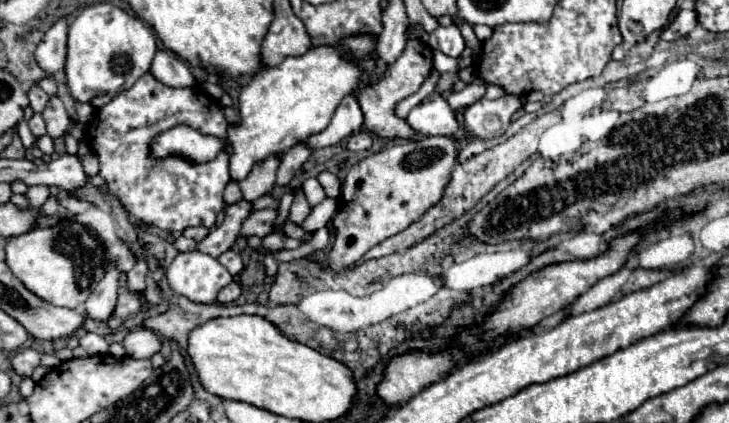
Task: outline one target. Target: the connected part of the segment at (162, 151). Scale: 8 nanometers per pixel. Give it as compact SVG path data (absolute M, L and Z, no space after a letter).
M175 126L153 140L151 154L155 158L177 154L193 162L207 162L207 160L213 160L223 146L225 146L225 140L221 138L203 136L189 126Z

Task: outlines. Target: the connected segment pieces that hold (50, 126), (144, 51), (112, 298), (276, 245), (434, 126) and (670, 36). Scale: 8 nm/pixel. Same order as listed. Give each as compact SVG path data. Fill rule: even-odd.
M51 96L47 108L43 110L43 118L45 118L45 124L47 124L47 134L51 138L61 138L71 128L71 120L67 116L67 110L57 96Z
M109 2L91 4L83 8L69 26L65 82L77 102L89 102L91 98L103 94L117 96L149 72L155 52L157 38L139 18Z
M115 266L105 272L103 280L97 284L95 292L85 302L89 318L107 320L113 314L117 296L119 296L119 276L121 276L121 272Z
M271 232L267 234L263 240L261 240L261 246L265 250L281 250L281 248L297 248L301 242L299 240L293 240L293 238L281 238L279 234Z
M435 92L435 96L427 96L427 100L423 100L423 104L415 106L409 112L407 122L411 124L411 128L415 128L417 132L427 134L427 136L435 136L435 134L453 136L461 126L455 110L437 92Z
M681 10L677 14L677 18L661 32L661 38L663 40L679 40L679 38L687 36L697 24L699 24L699 20L697 20L695 10Z

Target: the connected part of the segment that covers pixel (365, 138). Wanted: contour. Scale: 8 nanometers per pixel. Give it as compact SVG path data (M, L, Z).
M361 130L361 132L353 134L347 142L347 150L351 150L351 152L367 150L367 148L371 148L371 134L367 130Z

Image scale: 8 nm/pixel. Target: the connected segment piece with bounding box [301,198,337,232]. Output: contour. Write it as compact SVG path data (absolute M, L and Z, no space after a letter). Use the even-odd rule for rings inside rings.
M325 198L321 204L317 204L317 206L311 210L309 218L307 218L301 226L303 226L305 230L309 230L309 232L315 232L317 228L323 228L323 226L333 218L335 210L337 210L337 200L335 200L335 198Z

